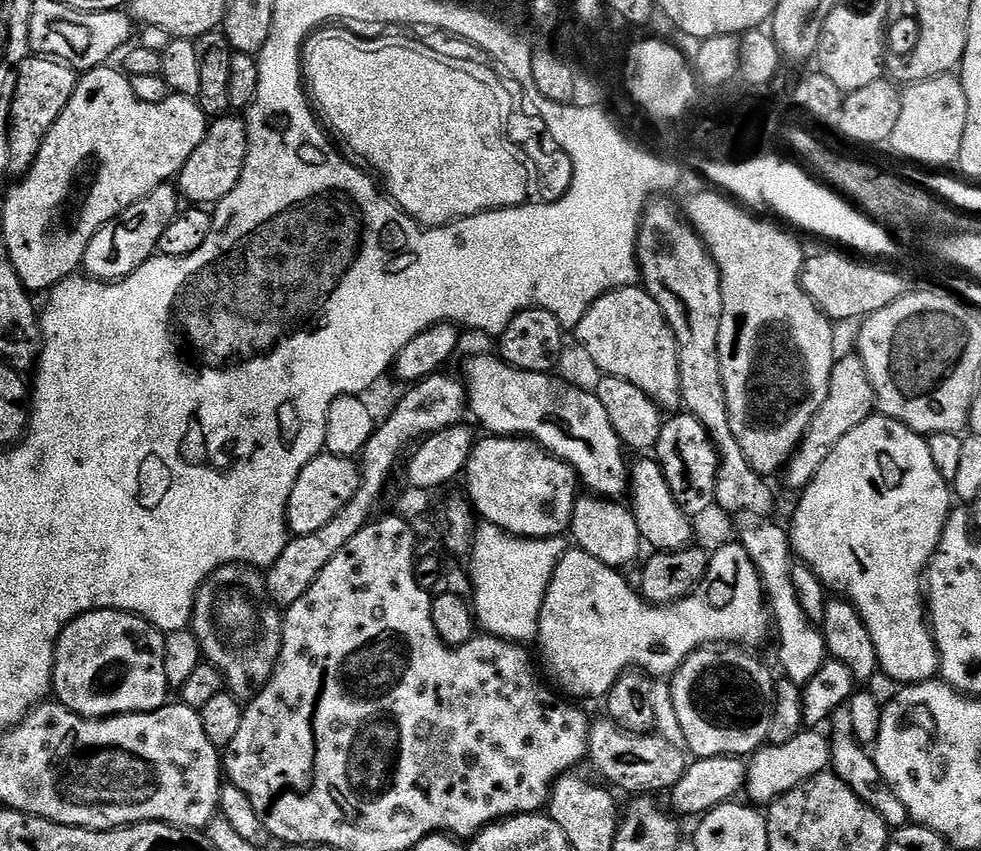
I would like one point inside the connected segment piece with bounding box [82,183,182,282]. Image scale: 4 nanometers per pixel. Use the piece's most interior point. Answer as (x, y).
(131, 239)

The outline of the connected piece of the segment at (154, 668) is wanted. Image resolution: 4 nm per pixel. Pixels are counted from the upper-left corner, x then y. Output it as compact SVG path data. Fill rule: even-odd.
M103 608L97 612L82 614L77 620L70 621L56 639L56 660L52 664L55 699L65 704L71 712L87 716L90 720L128 716L132 712L157 712L170 700L164 663L164 640L165 633L132 612Z

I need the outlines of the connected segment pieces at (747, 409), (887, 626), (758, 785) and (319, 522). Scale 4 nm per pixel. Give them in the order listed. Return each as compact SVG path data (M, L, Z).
M709 190L710 192L700 192L697 196L692 196L688 200L688 212L686 208L686 219L689 224L691 224L692 229L697 232L700 236L700 241L708 247L708 252L714 258L714 262L718 266L720 271L720 289L722 290L722 322L718 326L718 358L720 359L720 373L722 374L722 386L726 390L726 410L730 414L730 430L734 430L734 438L738 438L738 446L742 446L742 454L746 454L746 462L750 462L750 466L754 466L754 470L760 476L765 478L772 478L772 475L779 473L783 469L784 465L788 463L788 460L796 453L796 447L799 446L804 436L808 432L808 427L810 422L814 418L814 414L818 414L818 406L822 406L822 402L826 402L826 390L830 390L830 374L832 373L832 366L836 363L838 359L838 351L836 352L836 336L832 333L832 328L834 328L833 321L829 320L823 312L820 311L820 307L817 306L815 302L809 298L804 292L804 287L800 284L800 273L804 270L804 262L806 259L806 251L791 236L788 232L783 232L776 224L771 224L768 220L759 220L759 215L753 214L747 207L741 206L735 199L729 198L727 195L721 194L716 190Z
M873 414L866 422L854 426L854 430L850 430L850 434L846 434L846 438L842 438L842 442L838 442L838 446L830 450L830 458L822 462L818 474L814 474L814 478L802 489L799 496L800 501L796 504L796 513L792 516L792 528L790 527L792 551L798 557L799 563L810 566L810 570L818 574L818 578L829 593L846 598L848 603L856 607L862 622L866 622L866 630L870 630L870 638L874 642L874 650L880 663L879 671L889 675L900 686L920 684L924 680L933 679L940 671L940 655L926 615L926 596L922 591L922 581L925 579L928 563L931 562L940 544L942 530L954 511L954 493L949 481L944 480L942 474L938 474L938 466L934 466L934 457L930 454L927 439L919 432L907 428L902 422L891 420L888 416Z
M805 730L800 732L793 741L786 742L786 746L768 744L755 753L748 764L746 796L749 798L747 799L757 800L752 802L767 806L777 796L785 796L802 782L829 771L832 762L832 741L827 735L824 737L822 733L823 731L820 730Z
M321 454L298 474L298 482L294 482L294 490L287 493L288 510L287 531L292 536L314 534L314 530L322 530L330 518L334 518L354 498L360 488L360 469L351 459L331 454Z

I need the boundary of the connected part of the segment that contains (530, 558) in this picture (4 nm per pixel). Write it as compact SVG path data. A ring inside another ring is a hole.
M487 522L477 527L466 563L468 576L472 579L472 596L476 599L474 619L481 629L495 630L498 639L511 640L521 646L527 645L527 640L537 639L536 627L540 623L546 590L558 559L557 553L552 553L555 544L558 544L555 536L545 540L528 540L525 536L512 536ZM519 624L525 624L528 628L516 628Z

